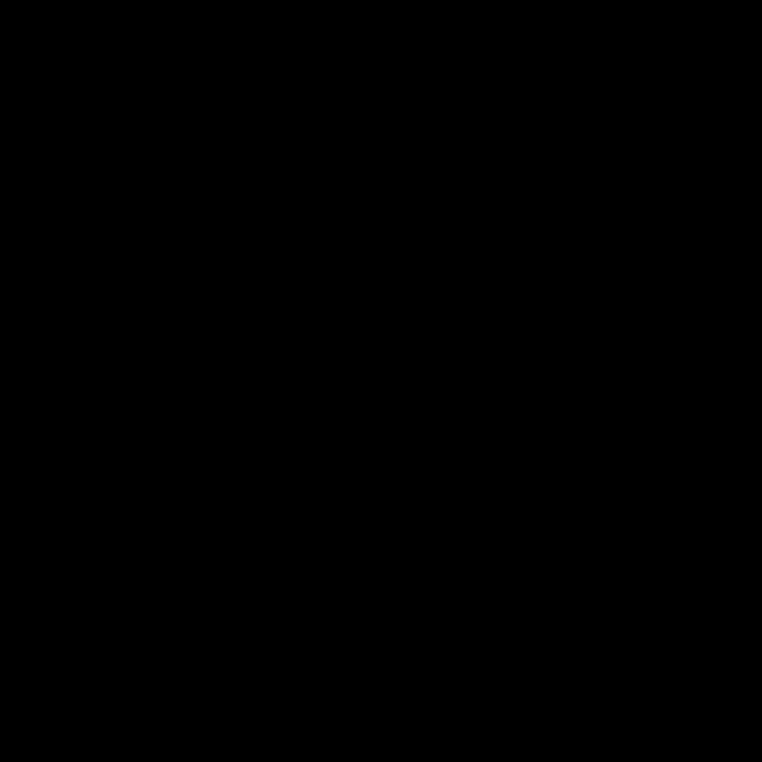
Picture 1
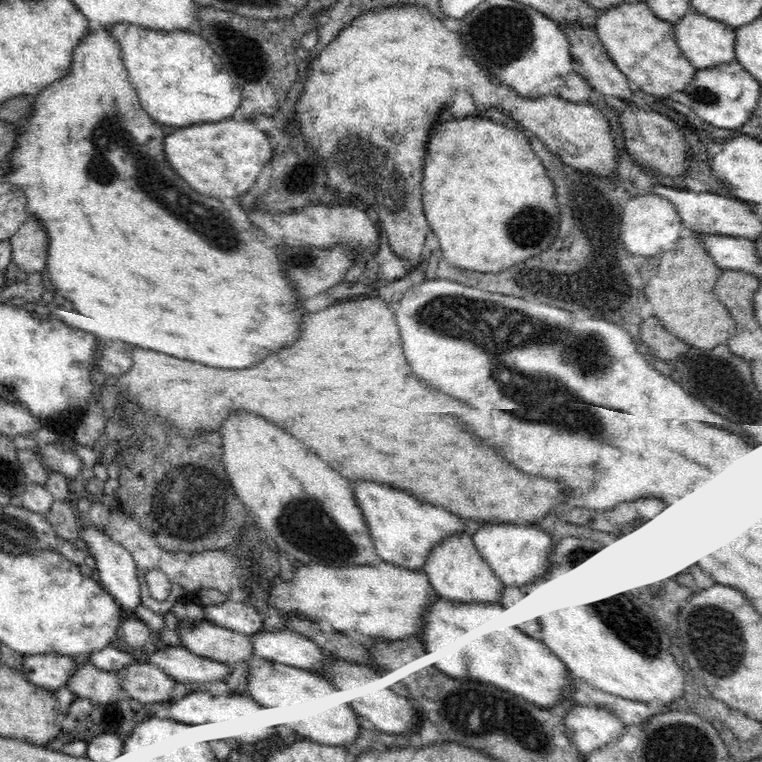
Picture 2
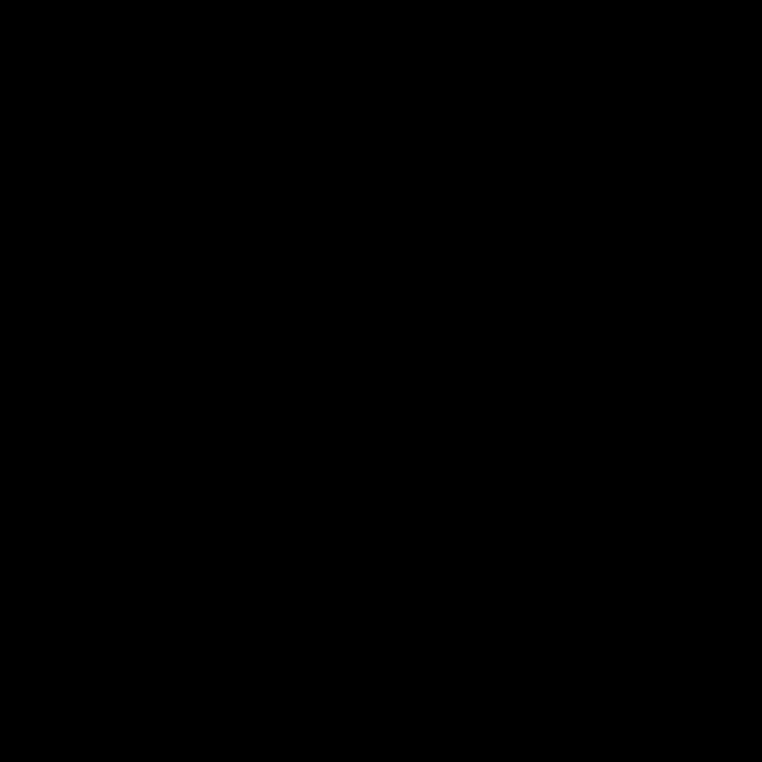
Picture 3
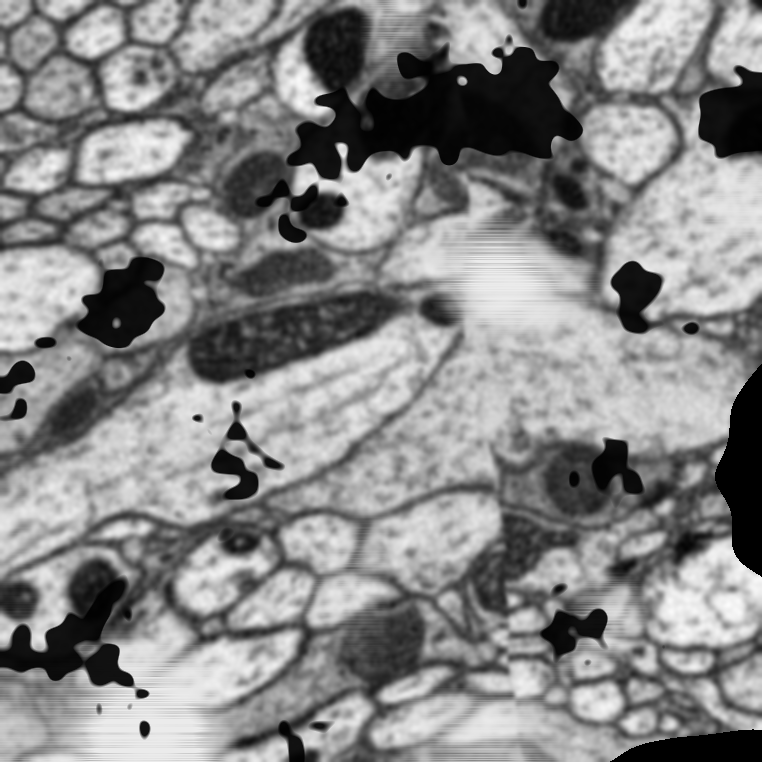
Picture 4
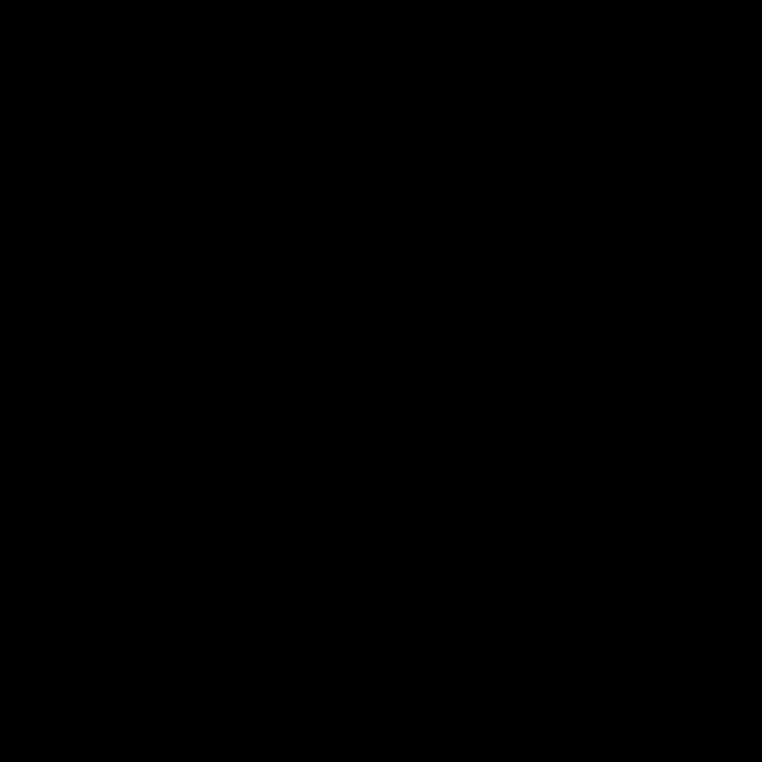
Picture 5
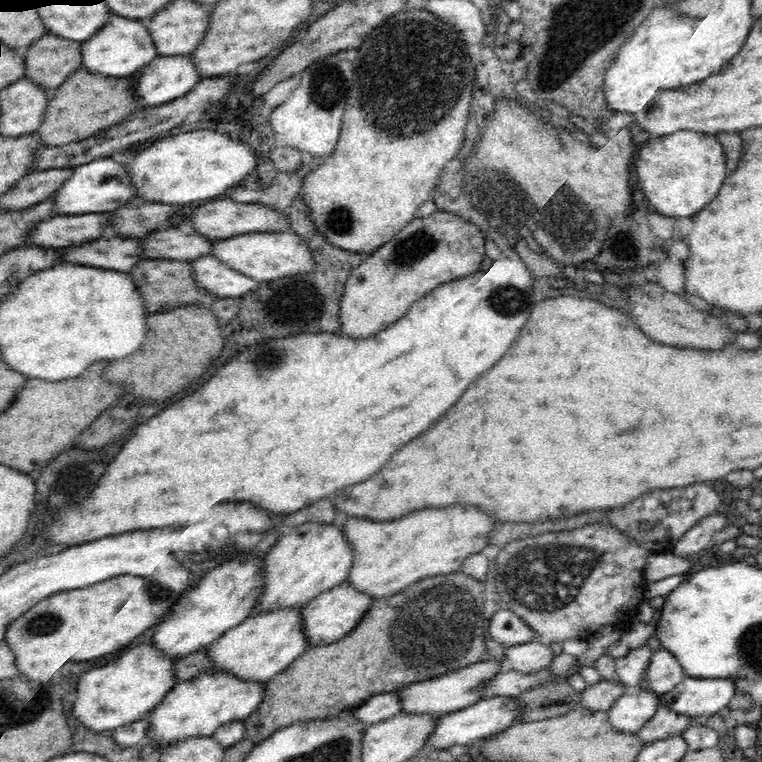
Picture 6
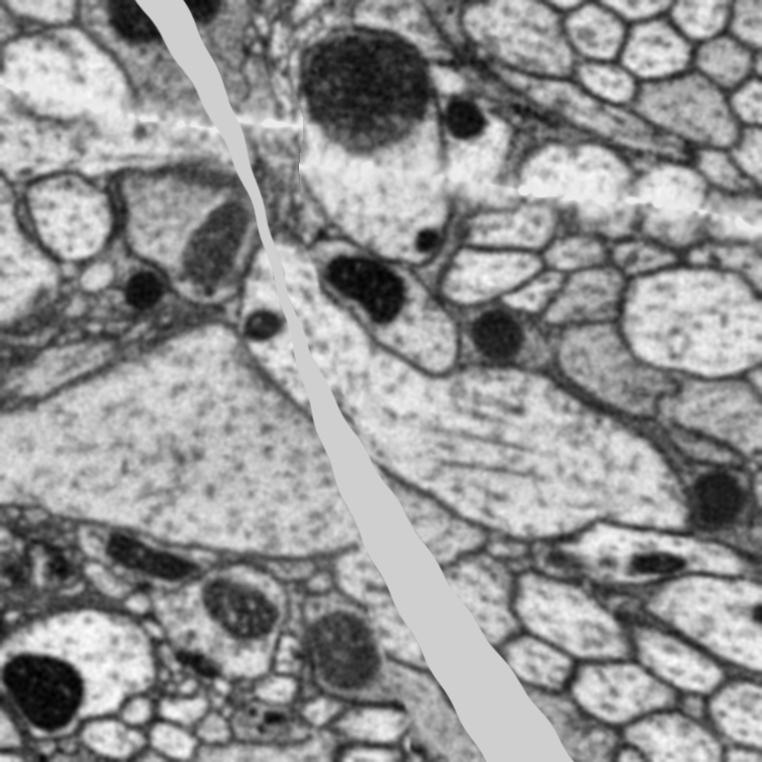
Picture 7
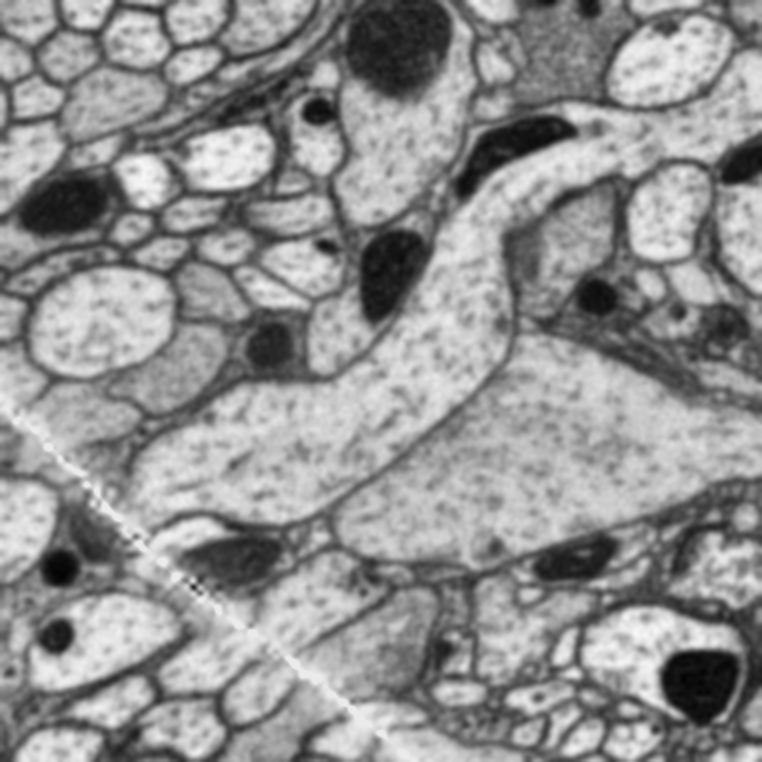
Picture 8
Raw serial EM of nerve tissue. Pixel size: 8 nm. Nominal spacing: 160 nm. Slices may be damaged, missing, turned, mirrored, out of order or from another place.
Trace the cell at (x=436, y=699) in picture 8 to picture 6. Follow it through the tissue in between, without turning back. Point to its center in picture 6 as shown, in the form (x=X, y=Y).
(x=529, y=659)

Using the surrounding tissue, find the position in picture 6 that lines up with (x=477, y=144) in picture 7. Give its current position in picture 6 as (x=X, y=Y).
(x=314, y=124)

